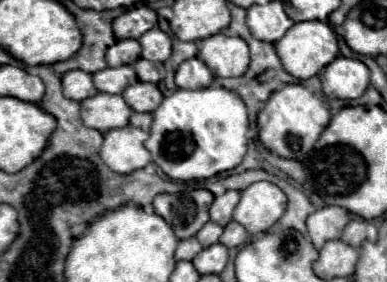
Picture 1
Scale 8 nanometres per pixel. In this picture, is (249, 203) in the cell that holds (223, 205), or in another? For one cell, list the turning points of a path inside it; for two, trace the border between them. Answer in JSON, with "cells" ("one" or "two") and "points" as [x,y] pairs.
{"cells":"two","points":[[233,221],[234,210],[236,209],[236,206],[238,206],[238,204],[240,203],[241,191]]}

